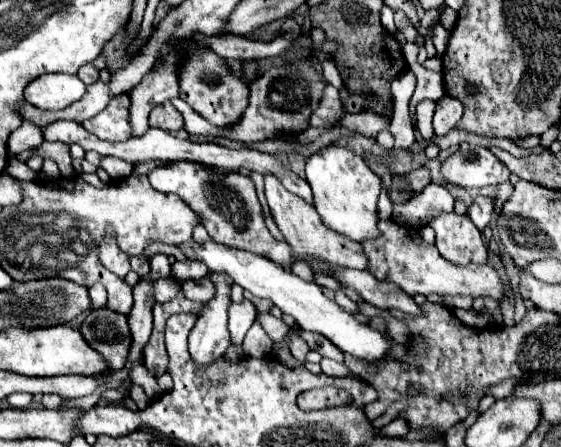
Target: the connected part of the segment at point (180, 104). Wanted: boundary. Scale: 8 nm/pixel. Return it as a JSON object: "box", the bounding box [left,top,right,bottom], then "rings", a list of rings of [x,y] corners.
{"box":[173,98,221,137],"rings":[[[181,98],[173,100],[175,108],[181,112],[181,116],[185,118],[187,122],[187,132],[189,134],[197,134],[197,136],[206,136],[206,137],[217,137],[221,135],[221,130],[218,127],[215,127],[209,122],[205,122],[199,114],[195,114]]]}

